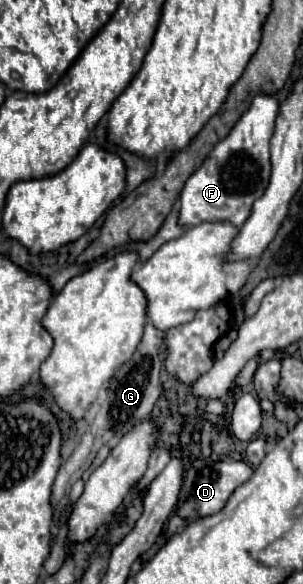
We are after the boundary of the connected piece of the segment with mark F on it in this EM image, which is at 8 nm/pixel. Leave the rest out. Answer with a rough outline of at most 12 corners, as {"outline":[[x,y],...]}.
{"outline":[[254,97],[180,195],[178,223],[240,227],[270,179],[278,101]]}

